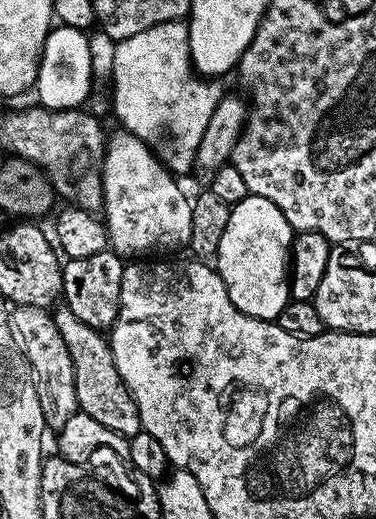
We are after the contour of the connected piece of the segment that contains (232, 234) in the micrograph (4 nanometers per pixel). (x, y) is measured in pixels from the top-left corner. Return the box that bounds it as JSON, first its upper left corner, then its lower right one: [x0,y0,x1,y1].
[215,197,295,322]

